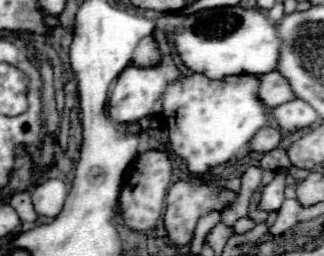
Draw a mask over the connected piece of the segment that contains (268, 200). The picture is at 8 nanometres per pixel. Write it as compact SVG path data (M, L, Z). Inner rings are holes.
M277 171L273 181L265 185L263 189L263 195L261 195L261 201L259 201L259 207L265 209L265 211L279 211L281 203L283 203L283 191L285 191L285 171Z

